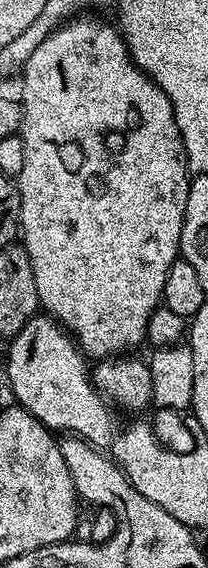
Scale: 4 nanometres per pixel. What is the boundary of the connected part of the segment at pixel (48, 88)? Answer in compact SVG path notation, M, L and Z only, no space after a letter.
M79 21L64 25L54 31L47 37L35 51L28 57L28 61L24 64L26 71L22 75L22 95L20 94L20 102L22 105L22 129L21 136L24 141L24 169L20 169L20 173L16 176L16 186L18 196L20 197L20 205L22 206L22 218L20 220L20 243L25 247L28 257L30 258L30 268L34 274L36 281L36 293L38 294L38 302L41 310L47 316L53 317L69 334L72 336L74 343L83 356L89 357L91 360L101 361L107 357L118 357L123 353L130 353L133 347L143 346L146 338L146 326L152 317L152 313L162 302L162 290L164 289L164 277L168 277L168 269L174 264L175 259L179 258L180 248L182 245L182 226L184 225L184 213L188 205L188 193L190 192L191 176L188 174L186 166L186 151L182 147L182 138L180 137L180 129L176 125L176 117L174 110L170 104L170 99L163 91L154 84L143 71L135 66L126 49L125 43L118 33L110 26L105 27L102 23L78 23Z

